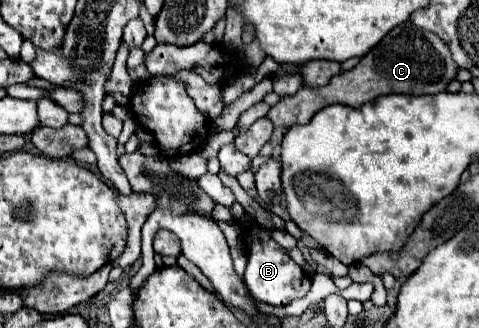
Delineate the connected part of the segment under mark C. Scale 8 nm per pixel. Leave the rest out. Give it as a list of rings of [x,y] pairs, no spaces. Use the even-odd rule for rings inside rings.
[[[408,20],[392,28],[380,40],[380,44],[360,60],[358,66],[334,76],[326,86],[302,86],[296,94],[282,96],[280,102],[270,108],[268,118],[274,122],[274,126],[288,128],[296,122],[306,124],[318,110],[328,104],[346,104],[352,108],[360,108],[364,102],[370,102],[382,94],[438,94],[448,88],[450,80],[456,80],[458,70],[460,68],[452,60],[448,46],[436,34],[418,28]]]

